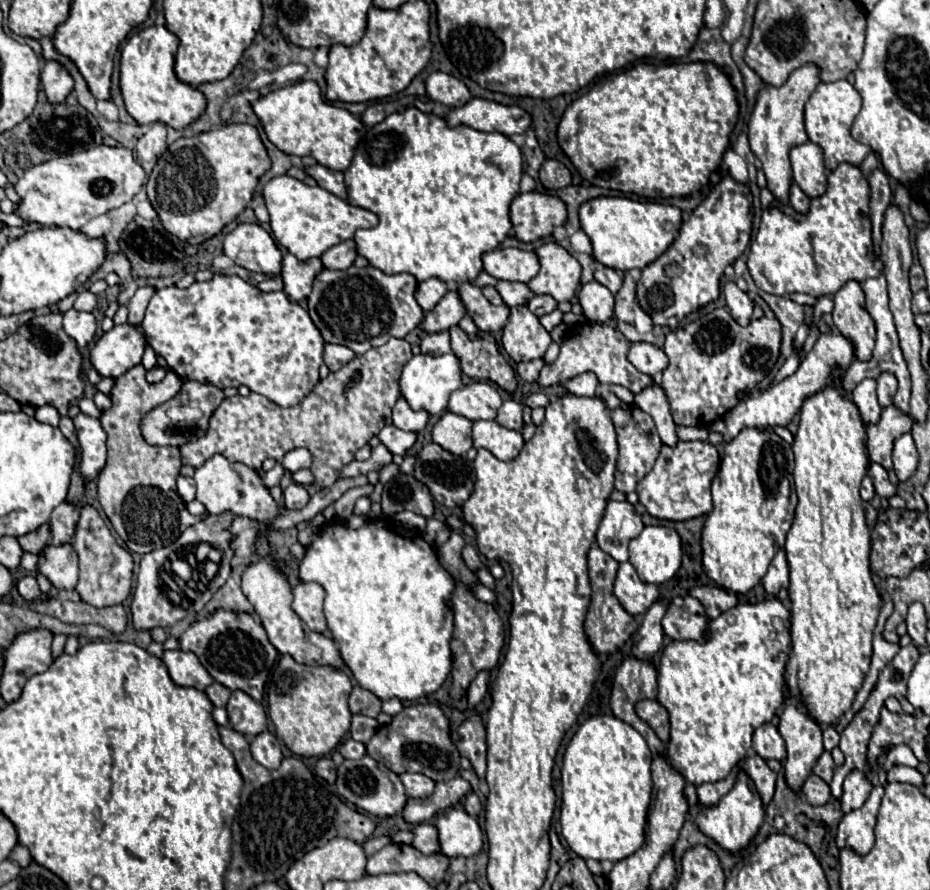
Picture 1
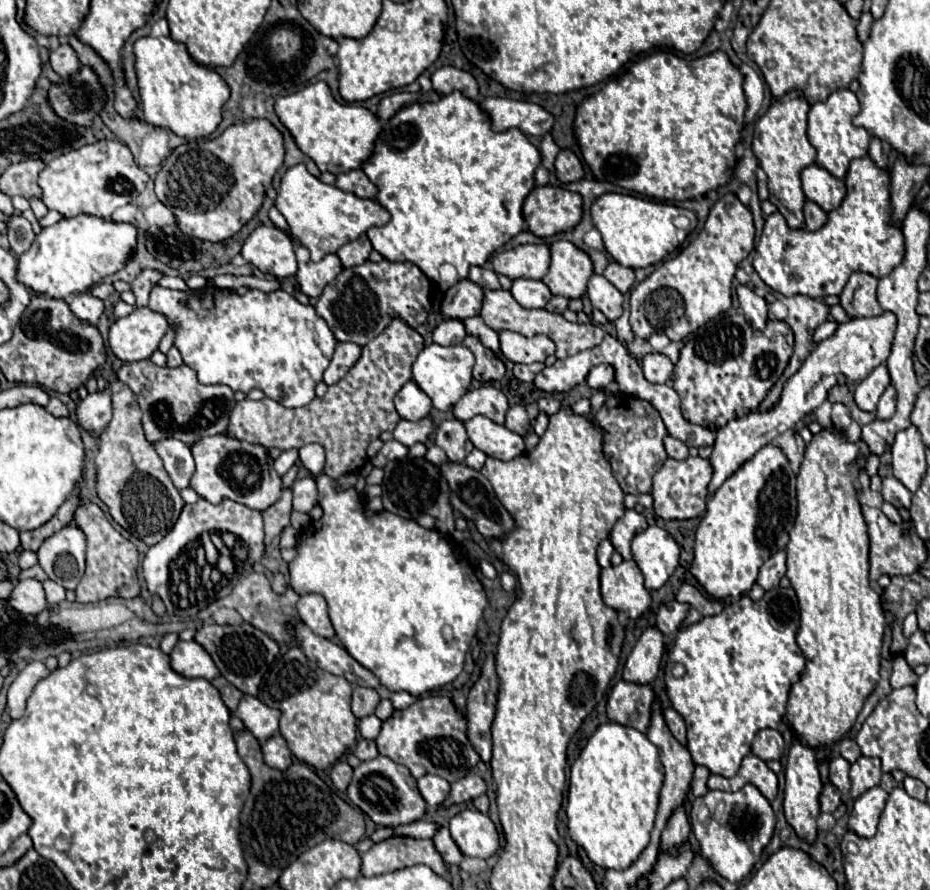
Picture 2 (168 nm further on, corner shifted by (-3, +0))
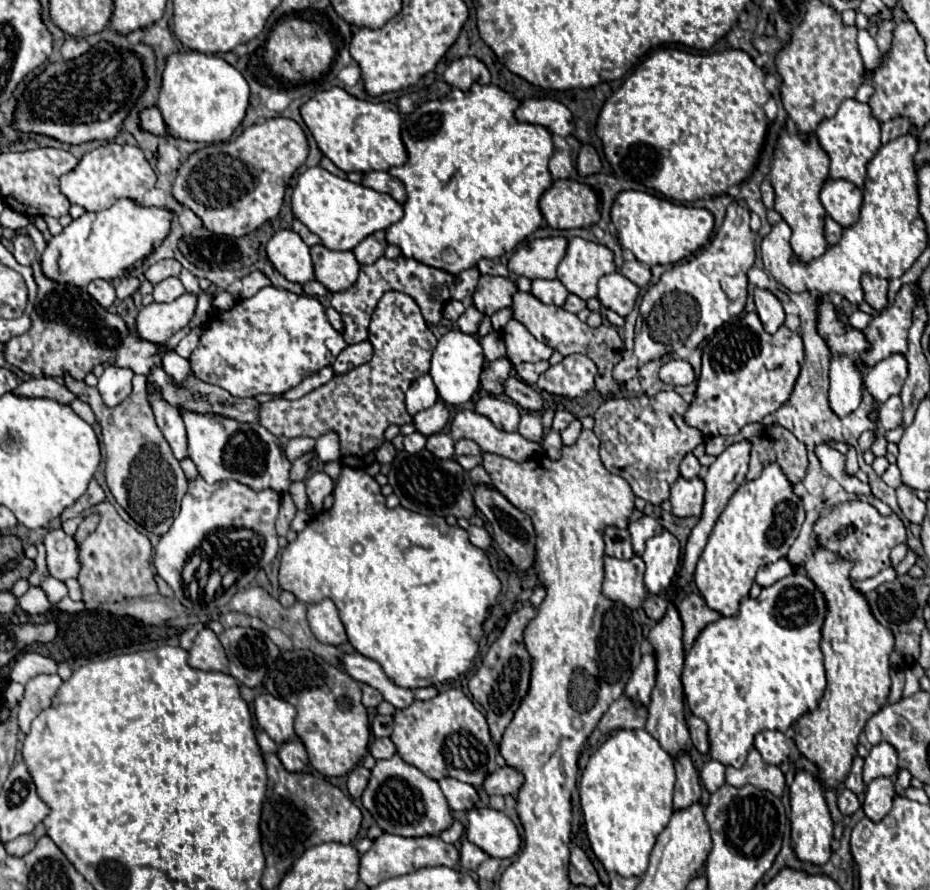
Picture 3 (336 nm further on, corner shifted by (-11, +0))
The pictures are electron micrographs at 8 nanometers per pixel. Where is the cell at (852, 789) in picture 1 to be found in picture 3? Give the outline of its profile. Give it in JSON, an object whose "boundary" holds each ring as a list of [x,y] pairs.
{"boundary":[[[877,744],[871,748],[869,756],[865,758],[863,766],[863,782],[869,784],[875,778],[887,776],[891,778],[897,772],[897,752],[891,748],[891,744]]]}

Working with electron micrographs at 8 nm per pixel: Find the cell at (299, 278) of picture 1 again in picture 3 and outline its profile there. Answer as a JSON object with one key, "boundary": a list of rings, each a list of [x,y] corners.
{"boundary":[[[317,244],[311,248],[315,280],[319,280],[329,292],[347,290],[359,274],[359,262],[353,252],[331,252]]]}

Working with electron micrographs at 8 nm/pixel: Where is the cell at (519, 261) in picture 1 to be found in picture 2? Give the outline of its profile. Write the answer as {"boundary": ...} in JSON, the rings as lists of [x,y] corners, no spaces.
{"boundary":[[[521,244],[513,250],[503,250],[493,258],[493,270],[505,274],[511,280],[531,278],[541,280],[551,262],[551,252],[547,244]]]}

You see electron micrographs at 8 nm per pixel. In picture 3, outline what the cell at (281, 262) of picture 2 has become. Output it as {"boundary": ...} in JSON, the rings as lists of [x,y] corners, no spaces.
{"boundary":[[[293,230],[275,232],[267,242],[265,252],[275,270],[287,280],[303,284],[315,278],[309,246]]]}

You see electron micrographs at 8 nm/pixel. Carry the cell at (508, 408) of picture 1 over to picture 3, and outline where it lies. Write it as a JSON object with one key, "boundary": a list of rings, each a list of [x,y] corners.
{"boundary":[[[525,412],[519,422],[519,434],[531,442],[541,442],[541,438],[543,438],[541,416],[537,412]]]}

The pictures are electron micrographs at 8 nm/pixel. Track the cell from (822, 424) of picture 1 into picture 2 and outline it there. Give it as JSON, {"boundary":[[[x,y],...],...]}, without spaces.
{"boundary":[[[833,426],[831,428],[825,428],[821,434],[815,434],[813,440],[807,444],[807,450],[805,450],[805,460],[801,464],[801,470],[799,470],[799,476],[797,476],[797,520],[795,520],[795,528],[791,530],[791,540],[787,544],[787,578],[791,580],[791,586],[795,588],[797,592],[797,598],[799,598],[799,608],[801,608],[801,628],[797,632],[797,644],[801,646],[805,658],[807,658],[807,668],[801,676],[801,680],[791,688],[791,694],[789,694],[789,702],[787,702],[787,720],[789,720],[789,726],[795,734],[795,738],[807,746],[807,748],[831,748],[833,744],[837,744],[855,724],[857,720],[857,714],[861,712],[867,696],[873,692],[873,688],[877,686],[879,682],[879,656],[881,656],[881,646],[883,646],[883,630],[885,630],[885,614],[881,610],[881,604],[879,604],[879,594],[875,590],[869,588],[869,536],[867,536],[867,526],[865,526],[865,520],[863,520],[863,514],[861,514],[861,508],[859,508],[859,498],[857,498],[857,464],[861,462],[861,446],[863,442],[859,440],[857,444],[849,442],[845,438],[843,432],[835,430]]]}

